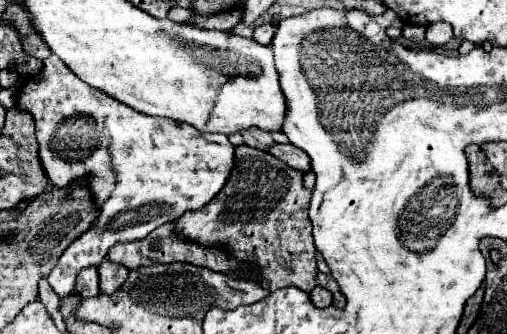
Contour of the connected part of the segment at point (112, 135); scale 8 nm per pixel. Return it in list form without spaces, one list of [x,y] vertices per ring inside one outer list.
[[[57,55],[43,59],[43,69],[23,83],[17,95],[17,107],[27,111],[35,121],[41,163],[53,187],[67,187],[77,177],[89,177],[89,187],[99,207],[99,219],[87,233],[69,245],[47,277],[59,297],[73,293],[77,273],[85,267],[97,267],[115,243],[145,239],[151,231],[177,221],[183,213],[205,207],[223,189],[233,169],[235,145],[227,139],[227,135],[201,133],[195,127],[173,119],[137,113],[135,109],[113,101],[113,97],[81,81]]]

